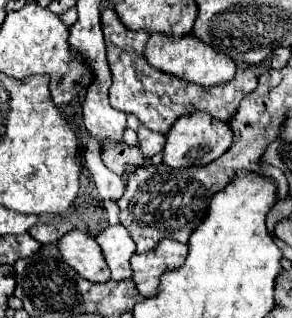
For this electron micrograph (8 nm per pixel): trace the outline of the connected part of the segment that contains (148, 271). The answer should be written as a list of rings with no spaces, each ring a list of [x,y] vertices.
[[[169,238],[159,242],[155,250],[149,250],[145,254],[133,254],[131,268],[133,268],[133,282],[137,284],[137,290],[143,296],[155,296],[161,284],[159,278],[163,270],[181,266],[185,256],[187,256],[187,244]]]

